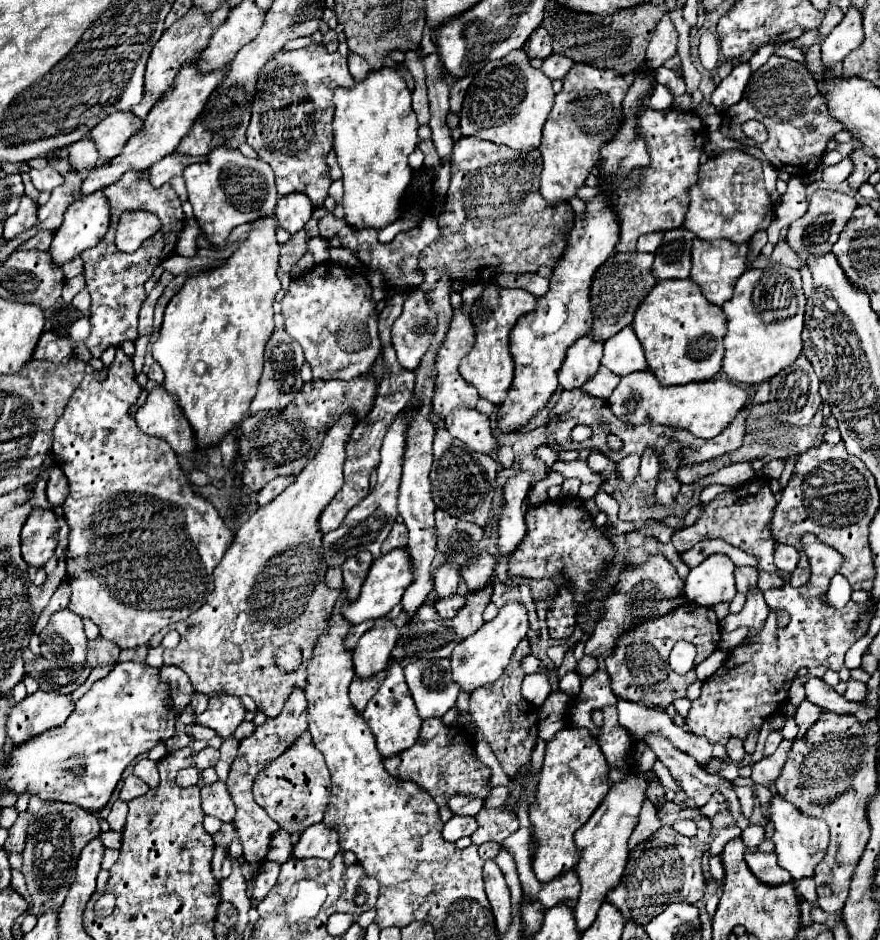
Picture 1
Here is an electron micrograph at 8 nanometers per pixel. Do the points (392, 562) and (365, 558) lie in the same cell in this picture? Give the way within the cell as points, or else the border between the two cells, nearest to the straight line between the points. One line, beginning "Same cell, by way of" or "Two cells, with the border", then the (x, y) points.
Two cells, with the border (347, 601), (355, 601), (355, 599), (359, 597), (361, 587), (363, 586), (365, 579), (367, 578), (369, 569), (371, 568), (374, 559)

